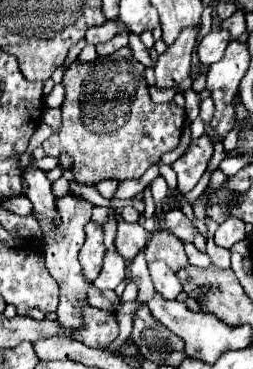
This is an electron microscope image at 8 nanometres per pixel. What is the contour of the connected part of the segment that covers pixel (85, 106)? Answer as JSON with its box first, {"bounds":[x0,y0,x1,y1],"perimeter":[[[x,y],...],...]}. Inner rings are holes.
{"bounds":[42,47,186,185],"perimeter":[[[122,47],[94,63],[72,63],[62,83],[66,87],[62,129],[52,133],[42,143],[42,149],[52,157],[60,157],[62,151],[70,153],[74,159],[72,173],[78,183],[96,185],[104,179],[140,179],[166,151],[178,147],[186,113],[174,101],[158,105],[150,99],[144,65],[134,59],[130,47]]]}

